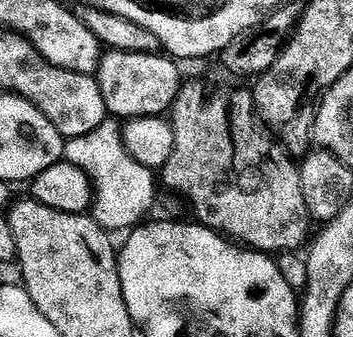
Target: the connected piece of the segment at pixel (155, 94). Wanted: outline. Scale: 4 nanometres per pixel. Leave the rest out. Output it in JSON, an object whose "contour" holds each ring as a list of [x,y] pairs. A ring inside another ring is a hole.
{"contour":[[[106,51],[95,73],[106,113],[121,122],[148,116],[164,117],[172,109],[183,83],[183,75],[176,66],[165,54]]]}

